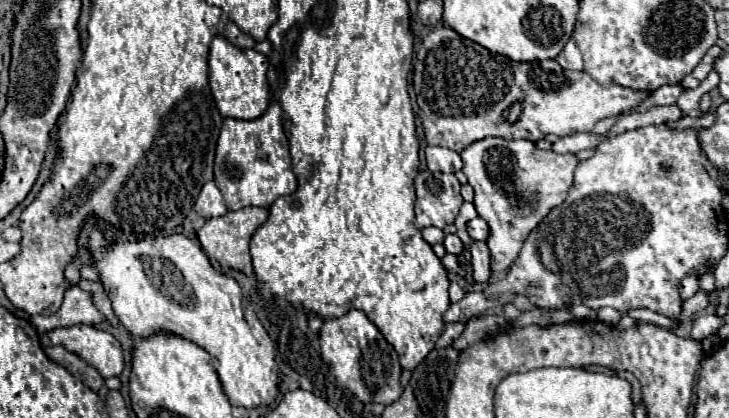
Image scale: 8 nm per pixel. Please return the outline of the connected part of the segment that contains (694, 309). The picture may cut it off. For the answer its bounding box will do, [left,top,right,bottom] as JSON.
[682,291,708,317]

